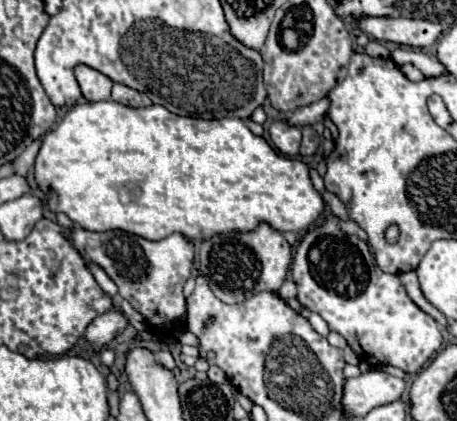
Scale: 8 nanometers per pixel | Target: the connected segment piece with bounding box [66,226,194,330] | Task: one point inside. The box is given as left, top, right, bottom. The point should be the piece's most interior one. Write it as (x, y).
(150, 275)

